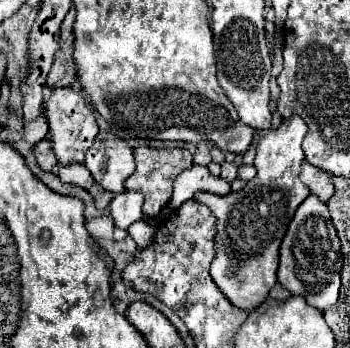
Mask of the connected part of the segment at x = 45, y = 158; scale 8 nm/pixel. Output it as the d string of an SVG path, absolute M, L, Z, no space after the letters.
M44 138L44 140L40 140L36 146L34 146L34 156L36 156L36 160L38 160L38 166L42 168L42 170L54 170L56 166L58 166L58 162L56 162L56 158L54 158L54 150L50 150L50 140L48 138Z

